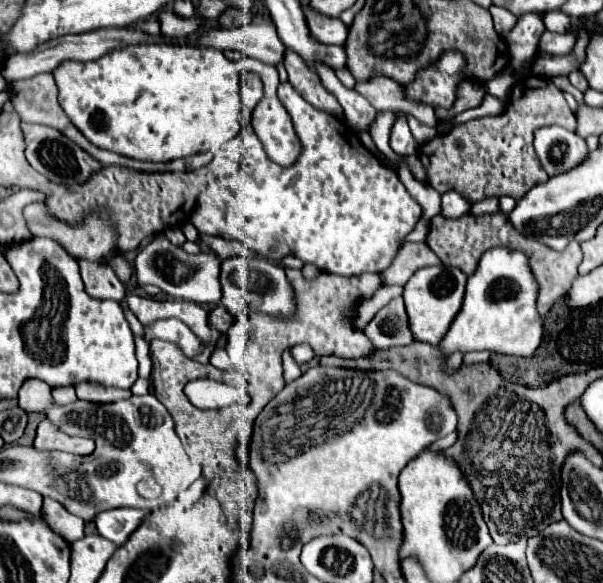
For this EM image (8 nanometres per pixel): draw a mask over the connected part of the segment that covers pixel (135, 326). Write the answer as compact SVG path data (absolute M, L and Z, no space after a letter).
M121 299L121 301L119 301L119 303L121 303L121 307L123 307L123 309L124 309L125 317L126 317L127 321L129 322L129 325L131 327L133 334L145 339L143 326L139 322L137 317L131 312L129 307L127 307L127 301L125 301L125 299Z

